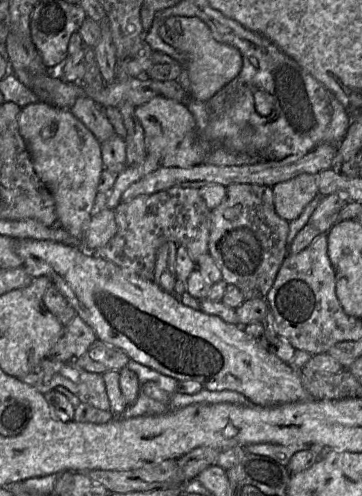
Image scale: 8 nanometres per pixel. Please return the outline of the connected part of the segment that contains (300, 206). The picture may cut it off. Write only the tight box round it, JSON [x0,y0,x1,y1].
[273,174,319,222]

